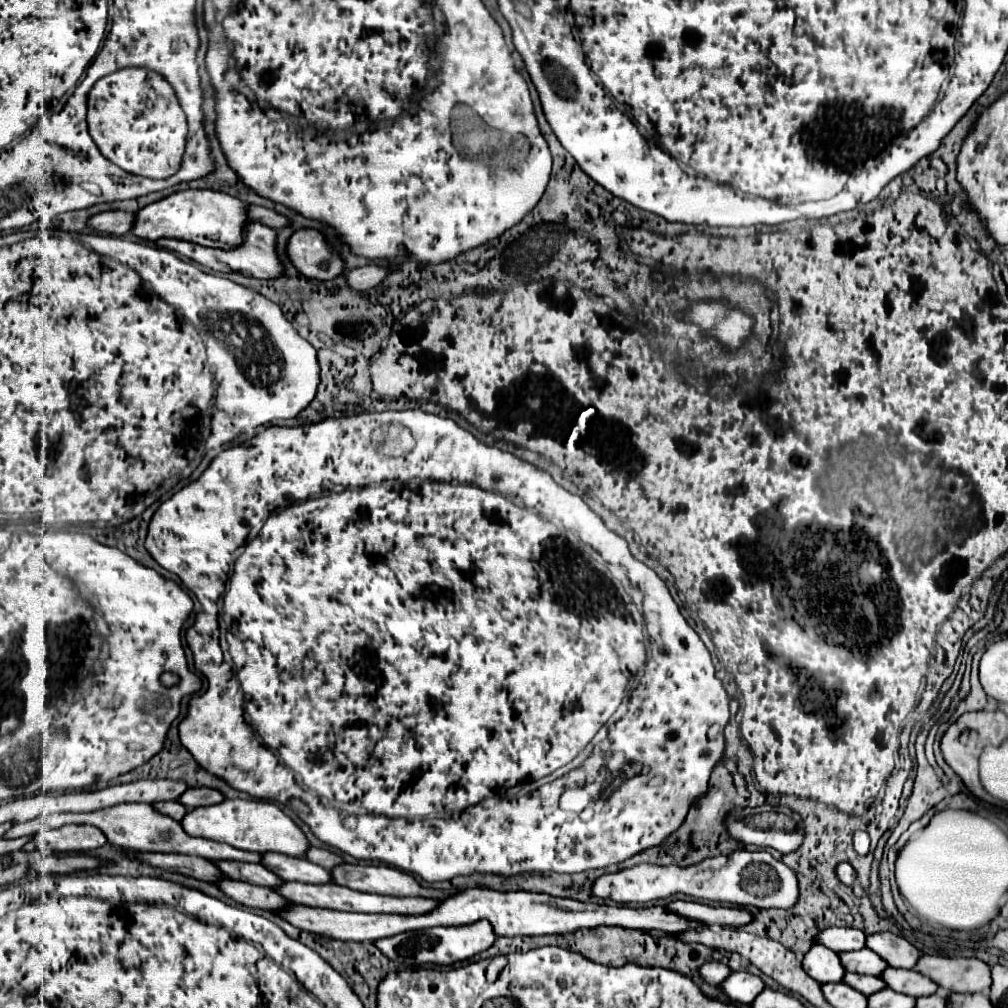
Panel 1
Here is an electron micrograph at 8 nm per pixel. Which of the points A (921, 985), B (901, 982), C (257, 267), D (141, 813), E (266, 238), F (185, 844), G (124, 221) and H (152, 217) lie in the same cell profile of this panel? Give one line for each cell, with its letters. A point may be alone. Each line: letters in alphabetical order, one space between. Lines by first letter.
A B
C E
D F
G
H

